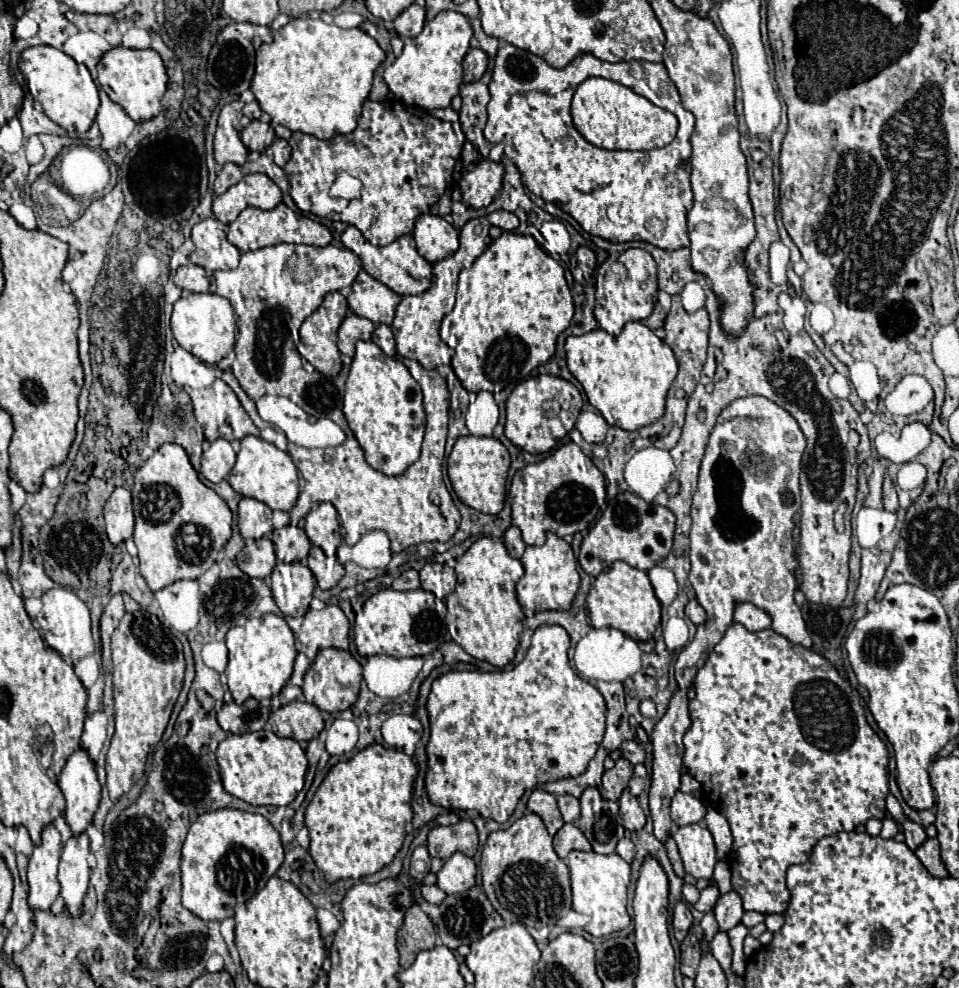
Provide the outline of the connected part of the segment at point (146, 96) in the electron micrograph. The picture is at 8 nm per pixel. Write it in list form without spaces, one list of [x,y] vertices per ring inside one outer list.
[[[111,48],[107,56],[99,62],[97,80],[107,96],[123,106],[123,110],[137,122],[149,120],[161,112],[161,98],[167,90],[167,72],[163,66],[161,56],[147,48],[147,50],[131,50],[131,48]]]

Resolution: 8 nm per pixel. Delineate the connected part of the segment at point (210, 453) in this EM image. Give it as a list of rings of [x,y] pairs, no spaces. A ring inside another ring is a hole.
[[[219,438],[215,442],[207,442],[203,448],[203,458],[201,458],[201,474],[217,484],[225,480],[235,466],[235,450],[225,438]]]

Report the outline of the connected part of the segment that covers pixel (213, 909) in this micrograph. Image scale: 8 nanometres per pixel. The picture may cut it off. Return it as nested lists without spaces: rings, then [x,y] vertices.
[[[211,810],[189,828],[181,854],[183,906],[201,920],[225,920],[233,916],[241,888],[245,902],[263,890],[283,862],[279,832],[261,814],[243,810]]]

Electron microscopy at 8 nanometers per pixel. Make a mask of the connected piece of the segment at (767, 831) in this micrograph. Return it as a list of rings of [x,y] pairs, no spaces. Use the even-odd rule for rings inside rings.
[[[733,622],[727,628],[723,640],[715,646],[715,650],[709,654],[707,662],[703,664],[703,668],[699,668],[695,676],[695,698],[689,702],[689,716],[691,716],[691,728],[683,738],[683,744],[685,744],[683,764],[689,768],[689,774],[701,782],[703,794],[709,800],[709,806],[721,812],[731,826],[733,848],[727,856],[727,864],[731,868],[731,890],[739,892],[745,910],[761,912],[765,916],[783,914],[787,910],[787,900],[791,900],[791,894],[787,892],[787,884],[783,880],[787,866],[807,862],[811,848],[817,844],[817,840],[825,836],[831,836],[843,830],[847,832],[855,830],[859,824],[865,824],[869,818],[877,818],[877,820],[885,818],[885,798],[889,794],[889,786],[887,786],[889,752],[883,740],[873,732],[873,728],[865,720],[865,704],[863,704],[861,694],[849,684],[849,680],[839,676],[839,672],[835,670],[835,666],[829,664],[827,658],[823,658],[815,650],[809,650],[801,644],[793,644],[785,636],[779,636],[773,628],[749,632],[739,622]]]

